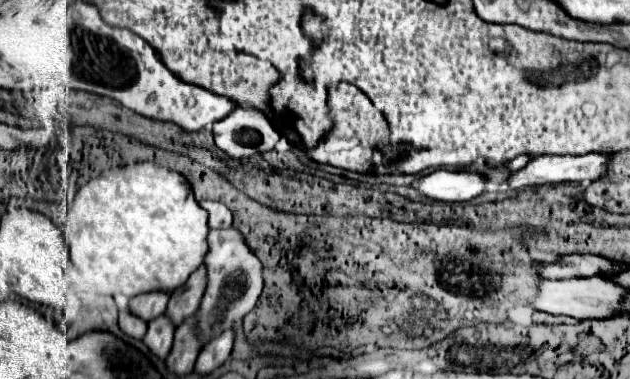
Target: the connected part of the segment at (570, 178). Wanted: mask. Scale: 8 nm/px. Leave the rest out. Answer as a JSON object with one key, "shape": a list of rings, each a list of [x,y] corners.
{"shape":[[[609,154],[539,156],[533,158],[523,170],[511,172],[507,184],[511,184],[511,188],[529,188],[563,182],[587,184],[609,172],[609,158]]]}

